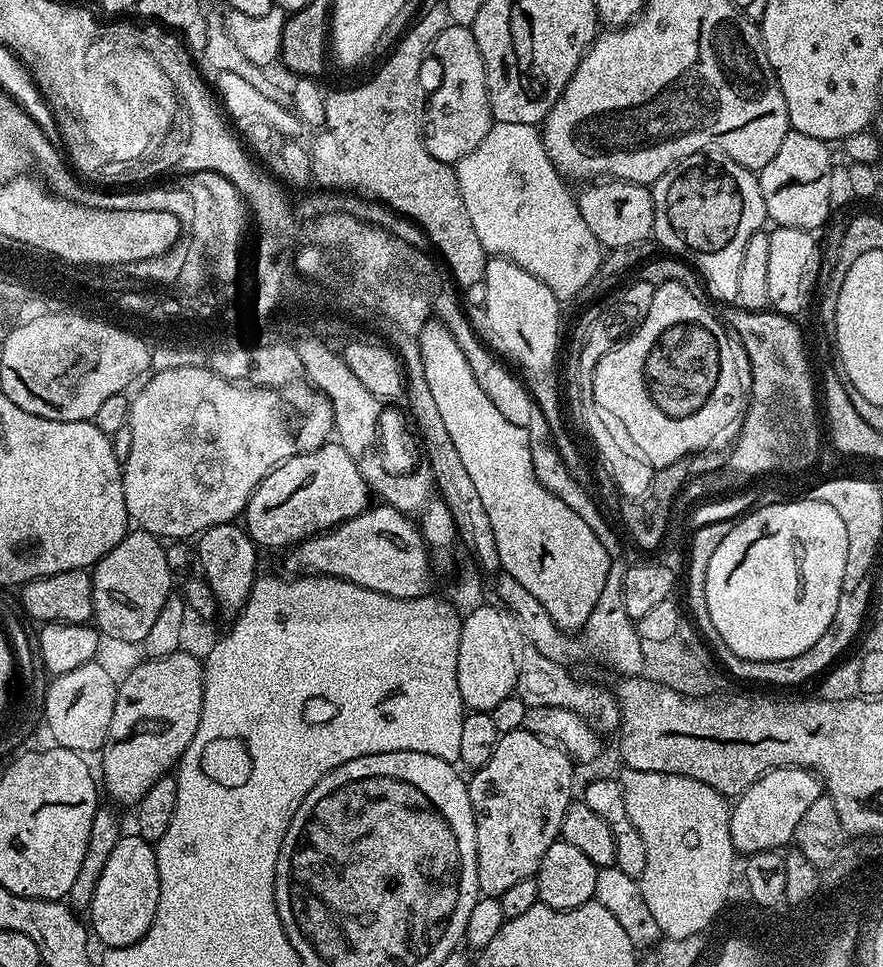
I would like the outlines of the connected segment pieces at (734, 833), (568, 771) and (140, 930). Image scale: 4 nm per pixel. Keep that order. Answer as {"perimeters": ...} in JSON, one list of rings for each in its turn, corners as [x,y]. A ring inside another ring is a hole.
{"perimeters":[[[[772,768],[766,775],[759,776],[755,782],[735,797],[730,808],[730,838],[732,847],[737,853],[744,852],[745,857],[753,856],[755,852],[774,852],[783,849],[783,844],[793,843],[798,822],[802,822],[802,814],[822,794],[822,781],[815,772],[807,768]]],[[[520,727],[510,733],[501,735],[500,741],[494,746],[494,754],[490,754],[490,762],[486,762],[486,766],[475,769],[475,771],[471,773],[472,780],[470,776],[467,785],[472,809],[476,815],[476,865],[478,866],[478,886],[485,897],[499,898],[504,891],[508,890],[510,886],[514,886],[516,882],[531,880],[535,877],[536,871],[540,869],[542,854],[546,854],[546,850],[550,850],[552,843],[560,839],[560,827],[562,826],[562,818],[566,814],[566,806],[572,803],[574,799],[574,793],[572,793],[572,768],[574,769],[574,762],[562,749],[557,748],[555,744],[549,741],[543,740],[540,736],[529,732],[524,727]]],[[[139,834],[121,835],[118,846],[114,846],[106,866],[102,866],[102,876],[94,886],[90,913],[90,928],[105,949],[121,948],[138,942],[150,930],[158,910],[160,879],[156,865],[156,850],[149,841]]]]}

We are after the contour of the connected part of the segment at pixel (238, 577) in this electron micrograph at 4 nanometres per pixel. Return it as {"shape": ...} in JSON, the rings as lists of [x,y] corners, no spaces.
{"shape":[[[229,522],[215,524],[200,533],[194,548],[197,553],[200,551],[200,568],[204,571],[202,576],[212,592],[213,601],[218,605],[219,611],[239,613],[248,600],[252,583],[258,575],[256,569],[258,545],[239,523]]]}

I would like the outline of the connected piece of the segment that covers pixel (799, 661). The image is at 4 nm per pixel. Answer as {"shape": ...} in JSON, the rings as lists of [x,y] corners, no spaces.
{"shape":[[[724,521],[714,522],[714,525],[716,528],[713,528],[712,525],[702,526],[691,533],[691,536],[693,535],[692,545],[690,542],[686,548],[686,570],[688,568],[688,608],[692,611],[697,626],[704,631],[709,646],[714,651],[722,653],[721,662],[734,675],[741,676],[744,680],[761,680],[764,684],[804,684],[807,680],[814,679],[813,681],[815,681],[821,674],[827,673],[845,655],[843,652],[851,646],[852,639],[856,635],[861,635],[862,629],[856,623],[858,619],[863,619],[859,615],[853,615],[850,611],[846,611],[839,620],[828,627],[826,634],[822,634],[822,638],[818,638],[818,642],[814,642],[814,646],[810,646],[810,650],[806,650],[794,658],[744,660],[740,656],[735,656],[734,653],[725,650],[718,630],[714,630],[714,622],[710,621],[708,612],[704,612],[704,560],[708,560],[708,556],[712,556],[712,548],[716,548],[716,540],[720,540],[720,536],[724,536]]]}

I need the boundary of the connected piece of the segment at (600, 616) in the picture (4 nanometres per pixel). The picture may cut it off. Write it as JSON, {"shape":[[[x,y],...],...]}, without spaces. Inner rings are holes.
{"shape":[[[623,557],[612,560],[606,584],[582,629],[582,640],[587,652],[622,672],[620,674],[625,677],[641,675],[644,671],[643,640],[637,633],[635,621],[630,619],[622,603],[622,581],[628,565]]]}

